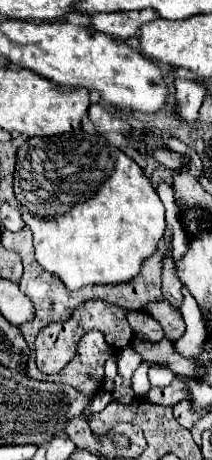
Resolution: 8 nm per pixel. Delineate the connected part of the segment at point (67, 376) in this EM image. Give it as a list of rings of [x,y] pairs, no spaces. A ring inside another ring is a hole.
[[[84,334],[80,338],[80,354],[60,374],[42,374],[40,370],[30,370],[30,376],[36,380],[62,382],[70,384],[82,394],[96,394],[104,382],[104,362],[112,354],[112,348],[106,346],[102,336]]]

